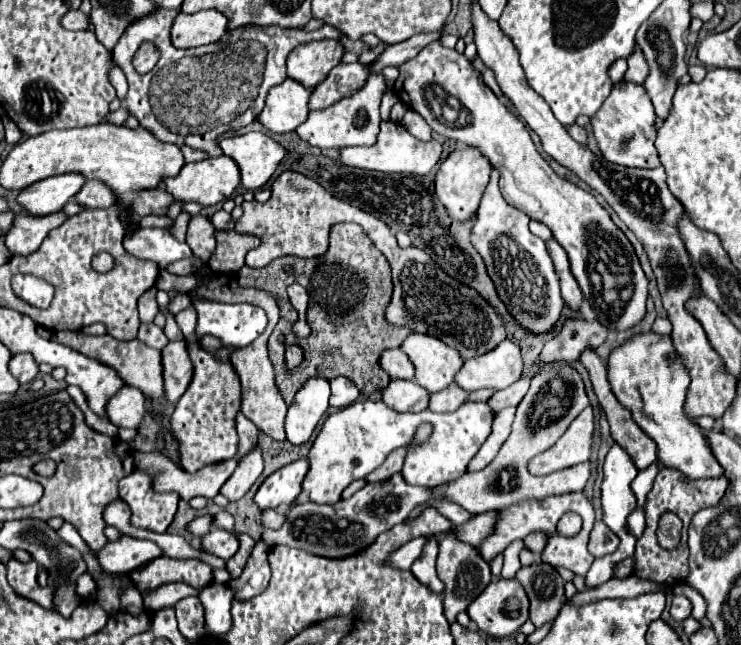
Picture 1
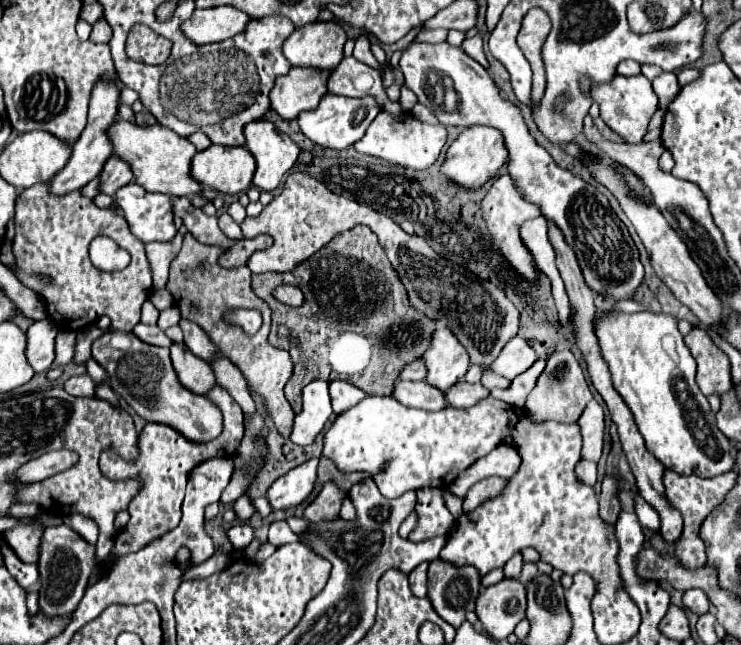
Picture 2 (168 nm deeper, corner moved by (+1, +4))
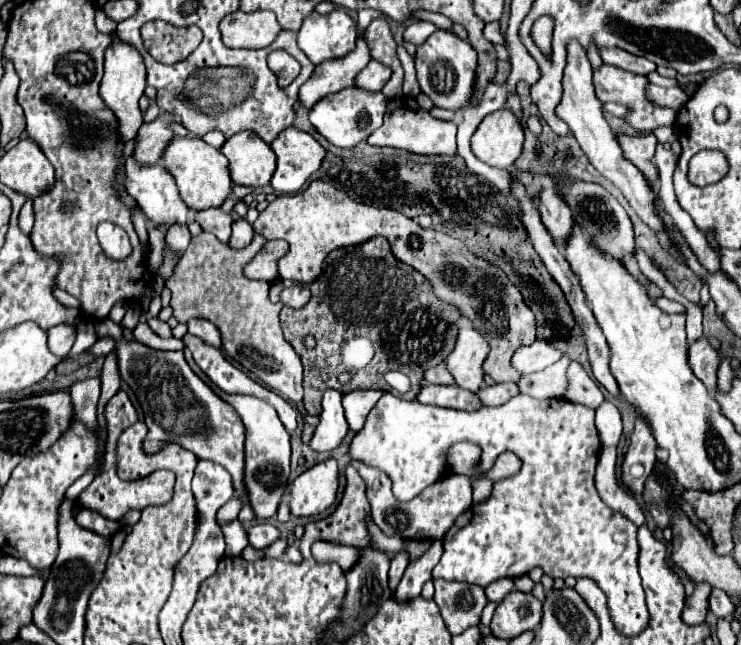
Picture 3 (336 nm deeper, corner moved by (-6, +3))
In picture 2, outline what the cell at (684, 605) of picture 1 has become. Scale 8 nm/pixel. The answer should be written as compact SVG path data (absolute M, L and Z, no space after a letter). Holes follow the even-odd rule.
M692 588L692 590L686 590L684 596L682 596L682 604L684 608L696 612L696 614L706 614L708 612L708 600L706 600L706 594L698 588Z

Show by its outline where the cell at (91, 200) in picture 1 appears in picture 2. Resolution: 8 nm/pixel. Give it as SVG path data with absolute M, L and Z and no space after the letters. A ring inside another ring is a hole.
M112 156L106 160L98 180L100 180L100 192L114 196L114 192L118 192L118 188L132 182L132 176L130 176L130 168L126 168L126 164L122 164L122 160L114 160L114 156Z

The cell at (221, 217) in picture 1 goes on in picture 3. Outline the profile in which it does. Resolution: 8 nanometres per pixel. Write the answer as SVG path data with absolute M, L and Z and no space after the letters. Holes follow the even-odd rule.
M237 219L233 223L233 233L231 233L231 239L229 239L229 247L231 249L243 249L251 243L251 237L253 237L253 227L245 219Z

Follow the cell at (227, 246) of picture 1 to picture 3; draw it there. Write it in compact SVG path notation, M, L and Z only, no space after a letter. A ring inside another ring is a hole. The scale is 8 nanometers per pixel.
M267 241L265 249L245 265L245 275L249 279L263 279L263 281L277 281L279 271L277 271L277 261L289 251L287 241Z

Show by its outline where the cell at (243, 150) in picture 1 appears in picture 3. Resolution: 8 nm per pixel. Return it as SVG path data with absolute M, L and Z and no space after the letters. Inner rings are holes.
M285 129L271 147L277 153L277 171L271 179L277 193L297 193L321 167L327 153L311 133L299 129Z

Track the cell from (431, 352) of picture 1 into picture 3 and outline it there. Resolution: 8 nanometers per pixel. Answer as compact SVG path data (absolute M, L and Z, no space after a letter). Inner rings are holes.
M461 329L453 353L447 357L447 367L453 373L457 385L469 391L483 387L483 361L489 355L487 339L475 329Z

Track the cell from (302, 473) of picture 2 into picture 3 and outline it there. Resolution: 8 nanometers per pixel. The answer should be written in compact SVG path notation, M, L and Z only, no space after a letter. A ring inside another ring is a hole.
M335 459L317 463L289 485L291 513L295 517L315 517L335 503L339 489L339 469Z

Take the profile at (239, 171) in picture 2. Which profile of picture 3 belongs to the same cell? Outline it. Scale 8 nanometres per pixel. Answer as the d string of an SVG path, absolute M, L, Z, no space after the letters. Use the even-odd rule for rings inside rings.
M241 131L227 139L221 153L229 159L231 177L239 185L263 187L271 181L277 167L277 157L271 145L253 131Z

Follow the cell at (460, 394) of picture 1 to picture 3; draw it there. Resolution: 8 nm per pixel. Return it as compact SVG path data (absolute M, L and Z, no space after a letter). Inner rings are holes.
M499 383L499 385L493 385L493 387L487 387L487 389L479 389L477 395L481 397L481 401L485 405L503 405L507 403L511 397L519 395L519 389L517 389L517 383Z

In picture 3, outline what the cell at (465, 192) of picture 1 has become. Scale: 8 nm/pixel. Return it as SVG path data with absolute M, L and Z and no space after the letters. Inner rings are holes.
M507 107L489 113L471 137L473 153L487 165L507 169L521 155L523 127Z

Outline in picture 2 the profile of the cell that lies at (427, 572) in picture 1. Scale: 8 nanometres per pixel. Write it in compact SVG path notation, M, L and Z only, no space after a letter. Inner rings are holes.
M422 562L414 572L408 574L410 578L410 588L416 596L426 596L428 594L428 562Z

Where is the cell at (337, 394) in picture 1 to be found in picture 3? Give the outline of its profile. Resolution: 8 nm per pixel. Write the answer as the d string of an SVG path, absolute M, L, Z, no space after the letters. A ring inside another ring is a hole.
M369 389L369 391L353 391L353 393L343 397L345 417L347 417L353 433L363 429L369 411L375 407L375 403L381 399L381 395L383 395L383 391Z

